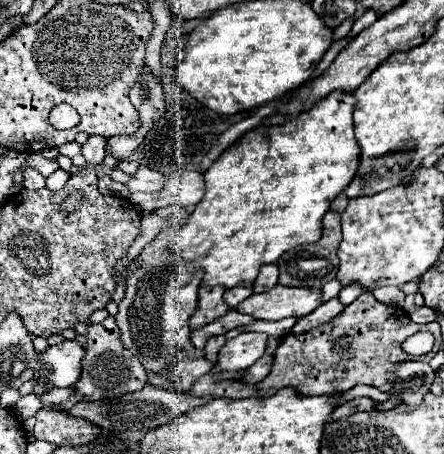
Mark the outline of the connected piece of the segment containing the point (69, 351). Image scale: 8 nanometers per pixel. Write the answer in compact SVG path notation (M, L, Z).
M64 340L58 346L50 346L42 354L42 374L54 382L56 388L68 388L80 376L82 356L84 348L76 340Z

